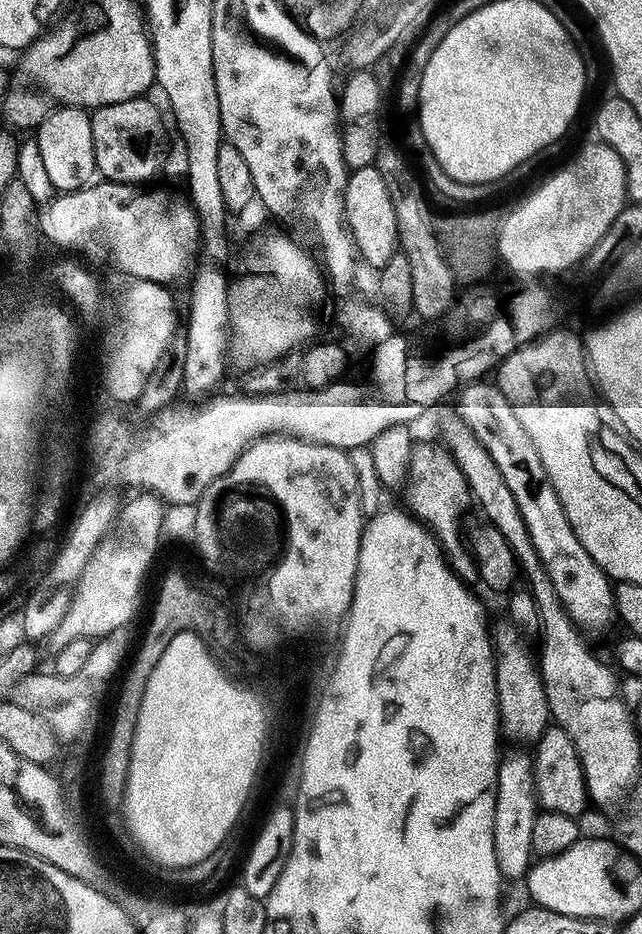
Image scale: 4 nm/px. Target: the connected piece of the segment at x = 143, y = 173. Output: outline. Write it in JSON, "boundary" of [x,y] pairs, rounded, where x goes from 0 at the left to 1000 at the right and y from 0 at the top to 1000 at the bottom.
{"boundary":[[[235,106],[196,109],[190,113],[171,113],[165,118],[148,121],[143,128],[146,139],[146,161],[153,165],[153,178],[157,190],[179,198],[206,199],[217,202],[254,202],[262,196],[262,187],[268,184],[268,146],[262,142],[265,133],[237,112]]]}

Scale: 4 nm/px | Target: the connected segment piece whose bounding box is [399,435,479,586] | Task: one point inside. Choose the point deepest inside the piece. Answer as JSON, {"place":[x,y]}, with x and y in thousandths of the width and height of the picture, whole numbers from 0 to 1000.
{"place":[678,521]}

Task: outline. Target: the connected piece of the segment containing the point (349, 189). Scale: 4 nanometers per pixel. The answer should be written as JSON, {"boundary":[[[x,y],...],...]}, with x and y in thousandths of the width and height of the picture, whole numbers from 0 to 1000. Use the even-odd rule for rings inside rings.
{"boundary":[[[575,176],[544,187],[537,199],[534,225],[539,242],[570,281],[590,289],[604,286],[620,268],[618,240],[601,195],[584,177]]]}

